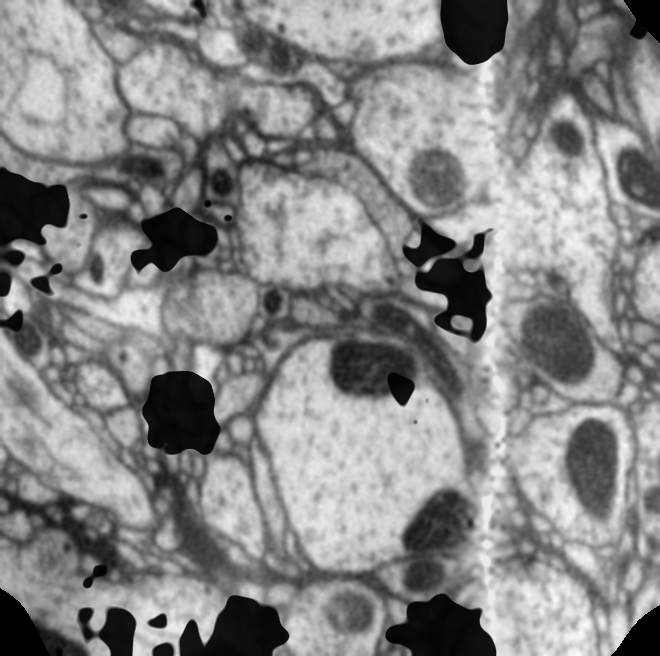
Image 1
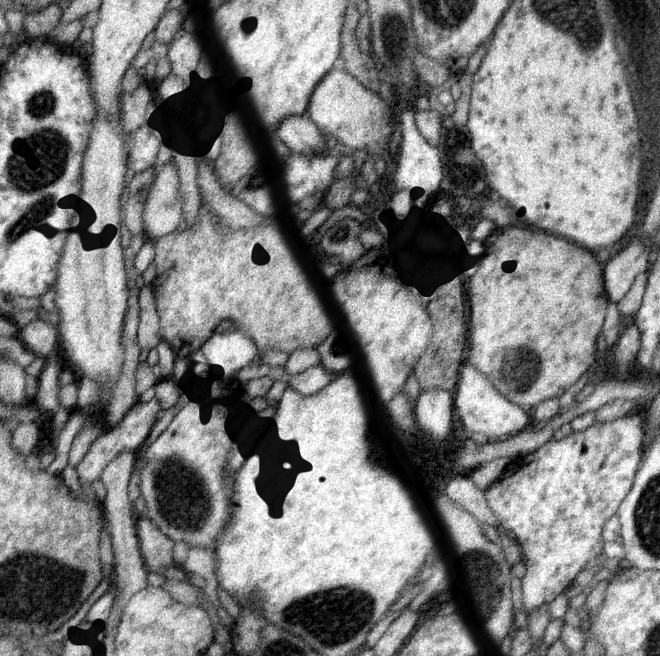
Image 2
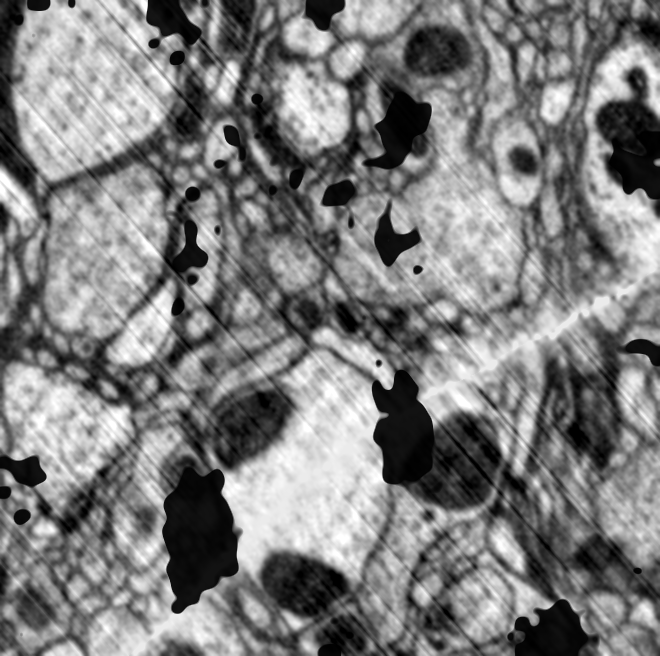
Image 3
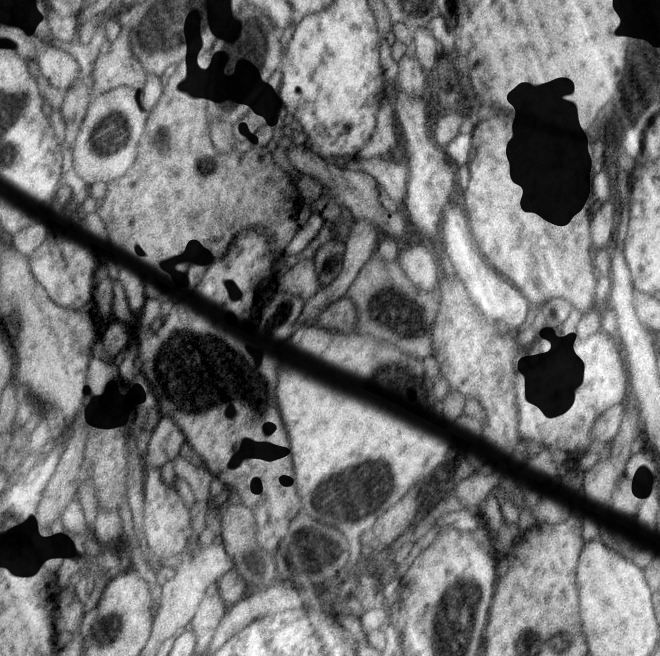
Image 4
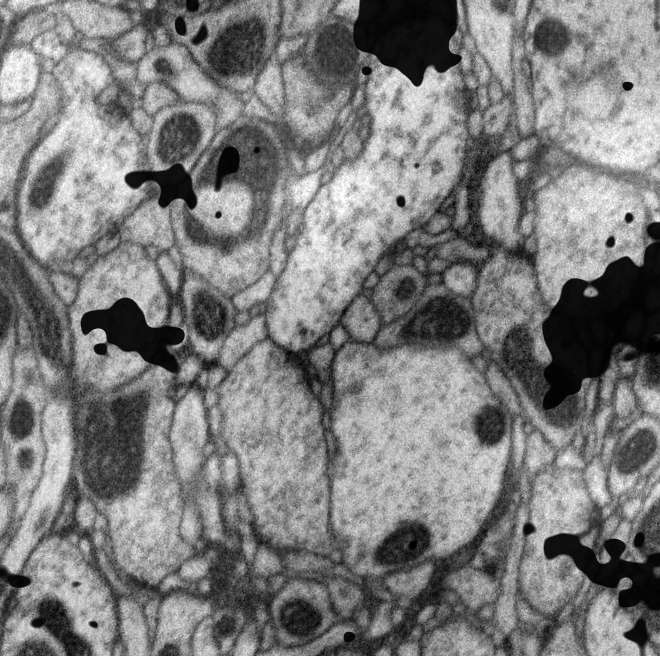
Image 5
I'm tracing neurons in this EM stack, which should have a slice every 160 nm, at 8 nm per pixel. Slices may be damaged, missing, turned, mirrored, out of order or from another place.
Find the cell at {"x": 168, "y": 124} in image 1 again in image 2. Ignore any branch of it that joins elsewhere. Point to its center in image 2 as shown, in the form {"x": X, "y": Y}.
{"x": 298, "y": 131}

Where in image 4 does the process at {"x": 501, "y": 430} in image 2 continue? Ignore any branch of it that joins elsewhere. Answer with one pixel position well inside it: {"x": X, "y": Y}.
{"x": 498, "y": 299}

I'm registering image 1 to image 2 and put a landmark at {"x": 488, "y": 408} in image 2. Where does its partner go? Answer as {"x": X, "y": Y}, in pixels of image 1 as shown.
{"x": 453, "y": 213}

